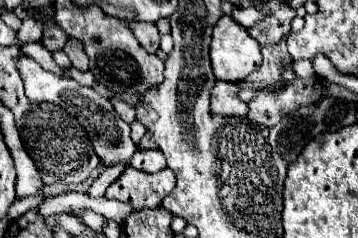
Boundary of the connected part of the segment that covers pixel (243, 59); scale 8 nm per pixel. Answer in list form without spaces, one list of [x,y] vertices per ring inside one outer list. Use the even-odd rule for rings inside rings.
[[[222,16],[214,26],[210,58],[216,78],[224,82],[244,80],[262,64],[260,44],[230,16]]]

